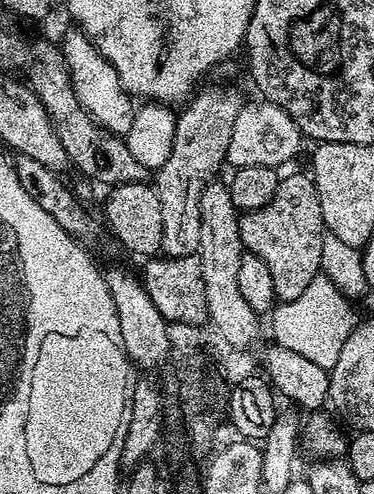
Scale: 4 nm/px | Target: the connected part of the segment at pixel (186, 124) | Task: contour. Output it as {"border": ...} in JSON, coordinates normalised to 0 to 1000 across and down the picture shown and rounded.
{"border":[[[548,180],[532,188],[492,215],[495,223],[481,223],[457,314],[414,350],[425,419],[436,419],[430,512],[447,520],[511,520],[524,514],[537,466],[532,403],[548,374],[572,364],[591,334],[604,332],[607,289],[618,289],[618,265],[650,211],[634,180]]]}

